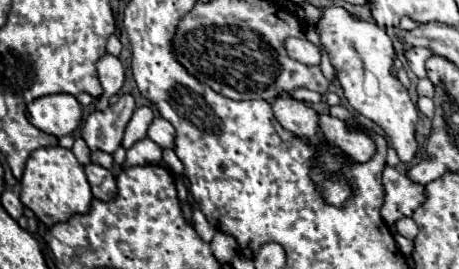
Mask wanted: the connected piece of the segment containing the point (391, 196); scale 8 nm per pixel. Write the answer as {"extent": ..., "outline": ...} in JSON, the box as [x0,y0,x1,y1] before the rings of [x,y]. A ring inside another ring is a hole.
{"extent":[383,167,427,225],"outline":[[[385,167],[383,171],[385,185],[385,203],[383,203],[383,221],[395,225],[403,217],[411,217],[417,207],[427,199],[425,187],[413,183],[407,175],[399,173],[395,167]]]}

